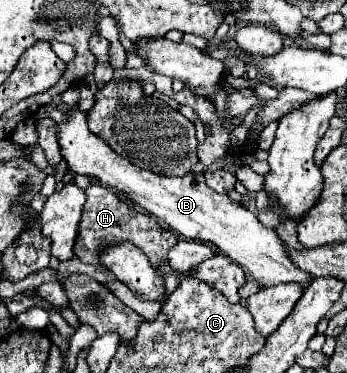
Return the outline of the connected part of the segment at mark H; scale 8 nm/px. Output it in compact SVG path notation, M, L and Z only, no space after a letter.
M91 183L87 189L85 189L85 195L87 195L87 201L85 201L85 207L83 207L83 219L79 223L79 237L77 237L77 257L83 261L83 263L89 263L89 265L101 265L101 255L97 255L101 251L101 247L107 247L109 243L123 243L123 241L129 241L133 243L137 249L141 249L147 259L151 261L153 269L157 271L159 277L167 277L159 263L167 259L167 253L173 245L179 243L179 237L169 231L169 229L163 229L159 223L157 223L157 217L149 215L149 213L141 213L141 211L135 211L133 207L129 207L129 203L125 199L121 199L119 193L115 193L113 189L101 185L101 183Z

